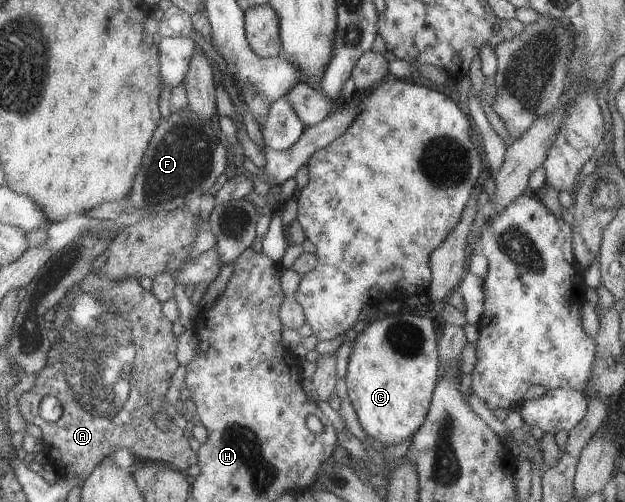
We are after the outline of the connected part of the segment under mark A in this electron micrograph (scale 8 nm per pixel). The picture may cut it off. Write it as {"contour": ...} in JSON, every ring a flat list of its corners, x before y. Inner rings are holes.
{"contour":[[88,272,80,282,77,282,77,284,71,286,66,291,66,296,62,300,59,300,58,304,53,306,53,309,56,313,55,319,51,322,51,327,48,328,47,332,47,340,49,340,50,348,47,352,46,364,44,368,36,374,35,386,17,398,17,406,24,421,41,429,41,433,43,433,41,438,42,446,49,446,51,450,57,450,62,462,55,462,55,464,61,466,61,468,65,468,63,475,66,477,79,478,81,482,83,482,99,462,102,462,107,456,122,448,127,449,129,453,133,455,135,462,139,463,158,462,164,463,167,466,171,464,171,466,175,466,175,468,179,470,186,470,189,466,196,464,198,462,197,454,191,450,188,439,183,436,185,431,184,427,186,425,184,418,185,412,180,406,174,407,165,399,165,393,170,387,172,375,180,365,176,360,176,337,171,331,172,323,165,319,161,311,161,303,157,301,157,298,155,298,150,291,143,289,135,278,128,277,121,281,109,281,105,276],[45,395,53,396,61,403,63,413,56,422,45,422,45,420,42,420,41,416,39,416,38,406,40,400],[160,411,166,413,167,419,170,421,170,425,168,425,166,429,159,429,152,420,154,415]]}

